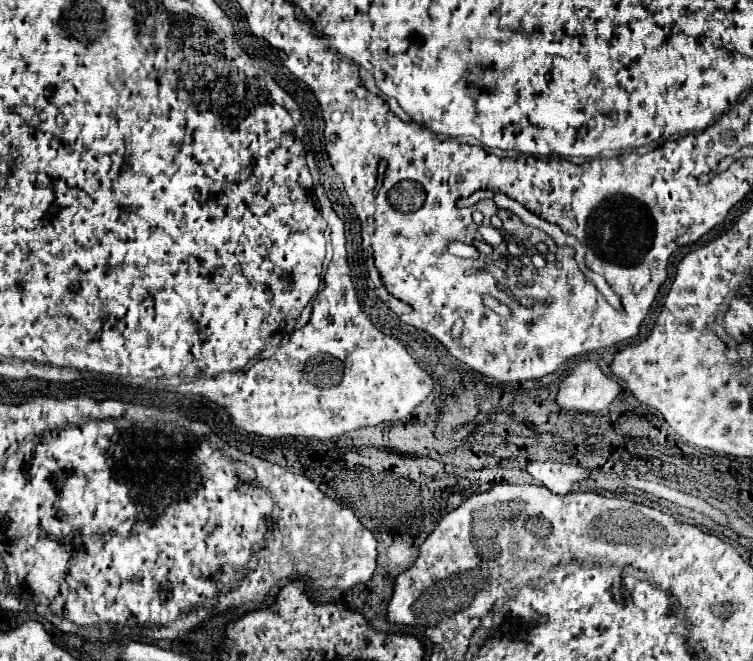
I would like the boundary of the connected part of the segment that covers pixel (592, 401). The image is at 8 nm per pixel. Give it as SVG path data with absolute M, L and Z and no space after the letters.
M583 360L559 384L557 406L573 414L599 414L619 396L619 382L605 374L597 362Z

